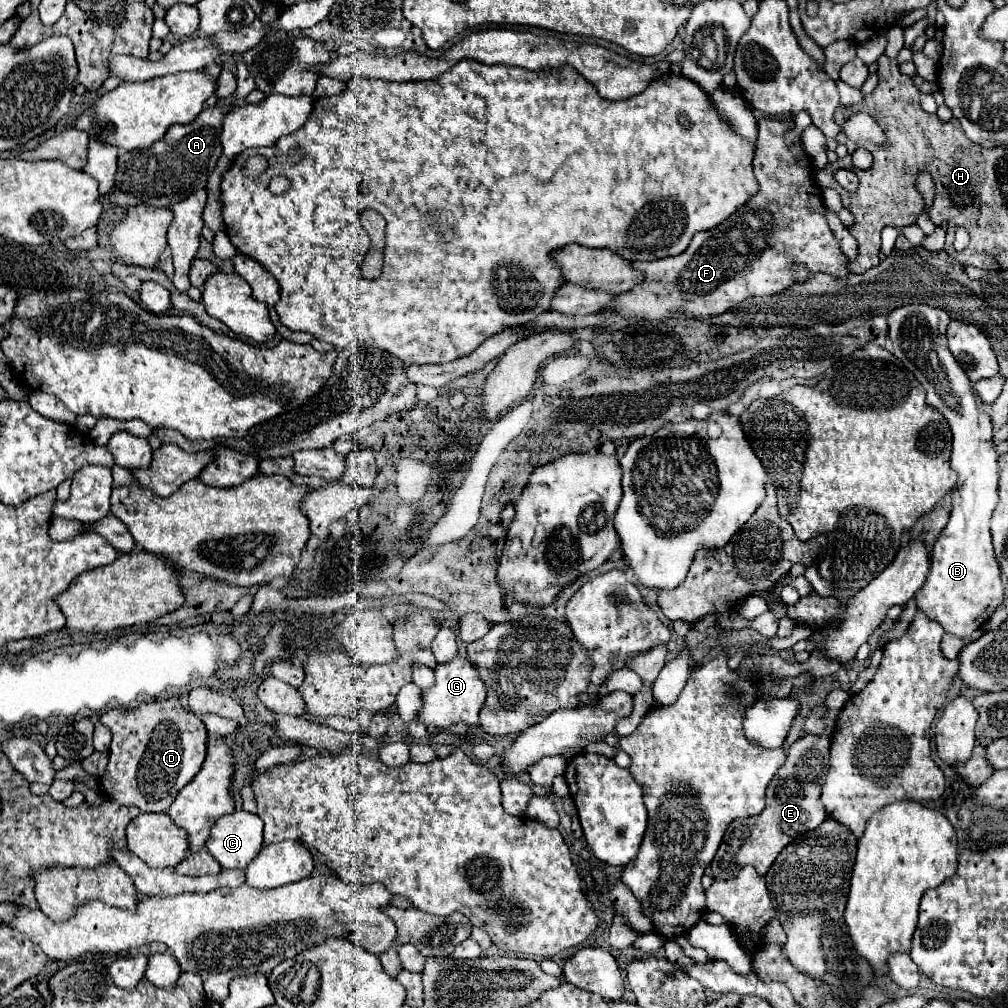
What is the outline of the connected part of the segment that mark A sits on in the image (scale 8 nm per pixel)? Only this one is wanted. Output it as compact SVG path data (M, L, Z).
M215 105L203 109L195 121L187 125L173 125L161 141L157 141L151 149L143 151L125 151L119 155L119 171L117 171L117 189L109 197L101 197L105 207L131 207L137 203L147 203L153 207L171 207L183 197L191 195L197 189L205 189L211 171L215 169L217 159L221 157L221 125L225 115L235 109L233 105Z

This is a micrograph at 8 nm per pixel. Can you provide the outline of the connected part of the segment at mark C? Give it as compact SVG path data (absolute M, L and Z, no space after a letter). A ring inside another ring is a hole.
M243 809L221 815L205 847L223 869L245 869L263 847L263 821Z

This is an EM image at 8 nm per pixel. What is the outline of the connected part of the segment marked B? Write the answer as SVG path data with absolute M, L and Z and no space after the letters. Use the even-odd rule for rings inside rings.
M909 305L911 311L899 311L889 315L889 339L893 343L895 357L901 359L901 363L913 371L915 379L925 387L927 393L927 405L937 409L949 423L953 431L953 453L951 453L951 467L957 471L959 479L951 495L951 515L945 525L945 529L935 539L933 551L931 551L931 569L925 585L915 593L917 609L923 611L927 617L937 621L947 633L969 637L973 631L981 629L987 619L993 615L993 611L1003 603L1003 585L1001 585L1001 573L999 565L993 557L993 545L991 545L991 531L989 521L991 513L999 501L999 465L997 465L997 451L993 447L993 429L991 429L991 417L985 411L985 403L975 393L973 383L961 369L961 365L955 361L947 347L947 325L951 317L943 309L935 309L929 305Z

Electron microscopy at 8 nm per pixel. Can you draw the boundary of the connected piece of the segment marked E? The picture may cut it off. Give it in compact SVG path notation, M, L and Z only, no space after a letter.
M843 689L831 691L825 703L827 703L825 735L821 737L807 735L789 747L787 761L781 765L781 769L775 773L775 777L767 787L767 805L763 813L749 819L737 819L729 825L721 841L721 847L717 849L717 855L711 861L713 877L717 879L731 877L745 865L753 865L759 875L765 875L771 863L781 853L781 849L785 849L791 841L795 841L795 837L801 837L803 833L815 829L819 823L827 819L827 811L823 809L819 793L825 775L829 771L829 729L835 725L839 711L847 703L847 691Z

